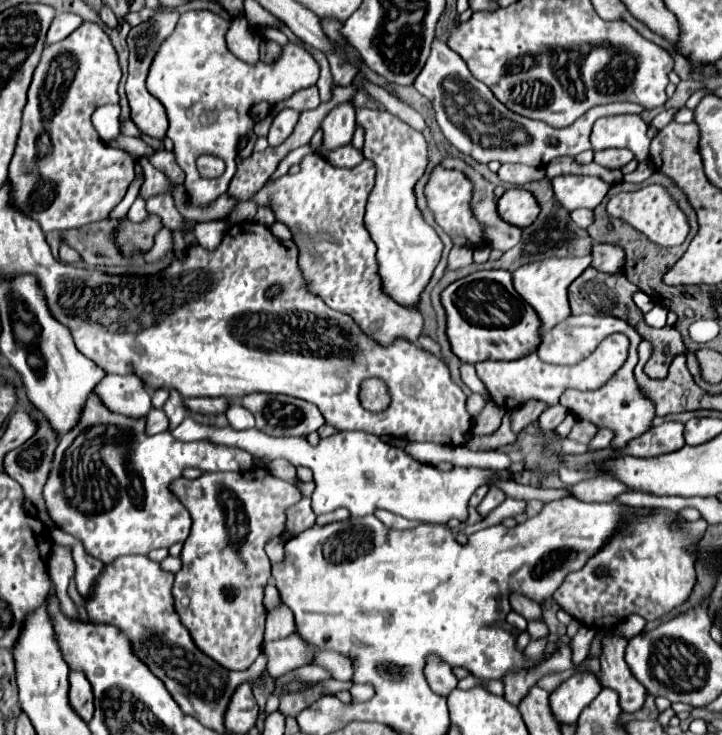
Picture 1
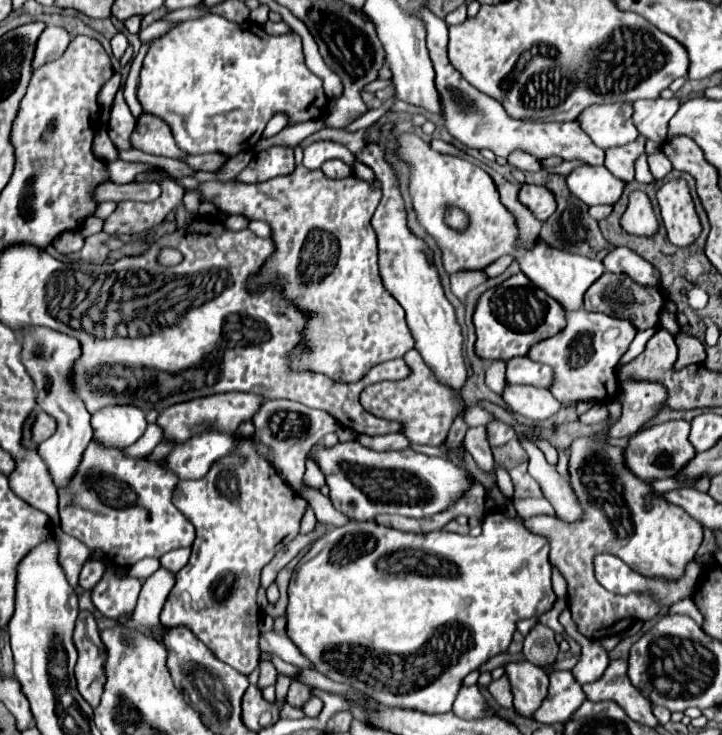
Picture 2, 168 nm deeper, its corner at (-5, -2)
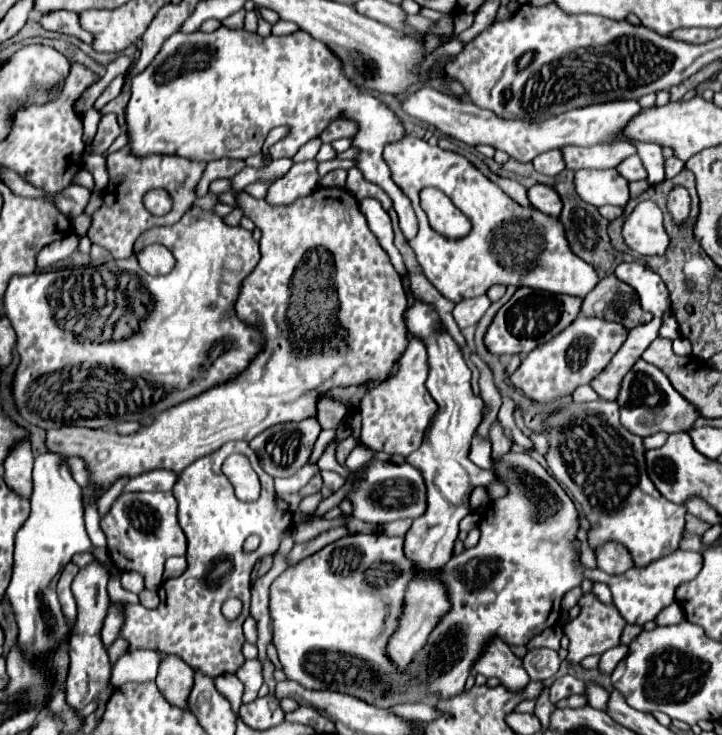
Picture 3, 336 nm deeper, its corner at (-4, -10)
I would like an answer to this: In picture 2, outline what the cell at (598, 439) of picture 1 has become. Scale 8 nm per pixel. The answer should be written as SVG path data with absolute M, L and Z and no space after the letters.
M621 382L619 402L623 404L623 418L609 430L611 438L631 436L645 420L655 416L665 402L665 388L655 382Z

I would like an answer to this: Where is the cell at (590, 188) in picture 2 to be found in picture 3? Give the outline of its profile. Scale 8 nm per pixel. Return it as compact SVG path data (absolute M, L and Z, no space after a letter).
M616 168L606 170L578 170L576 172L576 192L582 200L604 206L624 206L628 202L628 180L624 180Z

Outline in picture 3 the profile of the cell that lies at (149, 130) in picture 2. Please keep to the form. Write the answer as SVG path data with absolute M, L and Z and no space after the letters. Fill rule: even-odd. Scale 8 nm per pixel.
M124 146L122 150L110 154L106 158L106 166L108 166L108 188L104 190L106 194L106 202L102 202L102 208L122 208L118 212L104 212L106 220L100 222L102 226L98 226L98 220L94 222L92 216L92 226L88 228L88 238L110 250L110 254L114 258L130 258L134 252L134 242L140 236L140 232L152 228L152 226L168 226L174 224L176 220L180 220L180 216L188 210L188 206L192 206L196 202L196 184L206 168L206 162L192 162L186 158L178 158L178 156L146 156L146 158L136 158L128 152L128 146ZM152 188L166 188L170 192L170 196L174 198L174 208L160 216L150 214L144 208L144 194Z

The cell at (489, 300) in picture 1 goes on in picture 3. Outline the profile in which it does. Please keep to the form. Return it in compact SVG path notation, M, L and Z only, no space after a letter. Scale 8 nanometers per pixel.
M518 288L516 294L498 310L494 322L490 324L486 332L486 348L492 354L528 354L536 346L552 340L556 334L560 334L564 328L572 324L572 320L578 316L582 306L582 298L568 296L568 294L548 294L548 292L536 292L532 288Z

